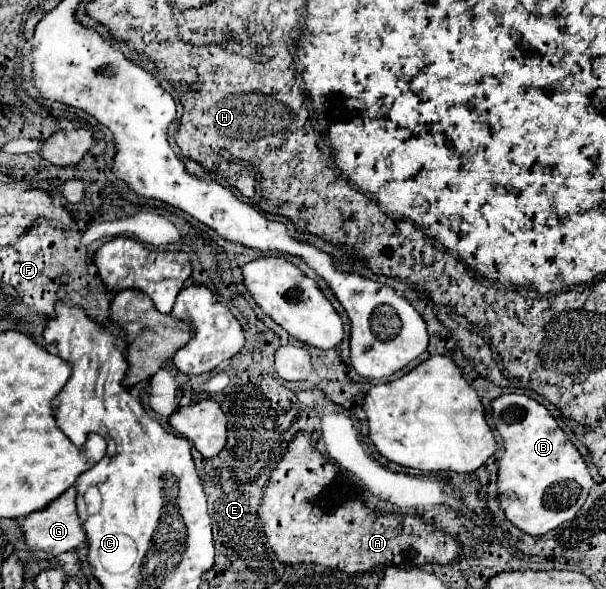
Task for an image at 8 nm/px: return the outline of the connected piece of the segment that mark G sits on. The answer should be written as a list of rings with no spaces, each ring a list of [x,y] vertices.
[[[75,488],[61,494],[55,502],[51,502],[51,506],[47,510],[41,510],[39,514],[29,514],[27,518],[23,518],[19,522],[19,528],[23,532],[27,550],[41,556],[37,560],[51,560],[57,554],[77,550],[85,542],[85,534],[83,534],[83,528],[79,526],[79,516],[75,510]]]

